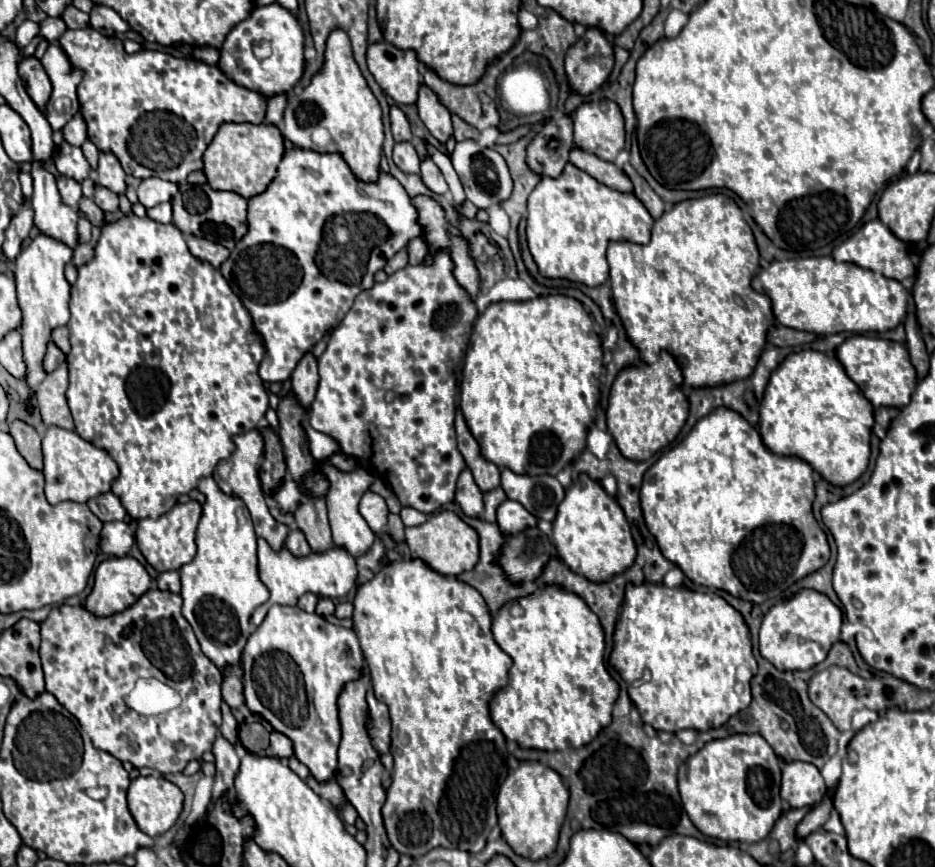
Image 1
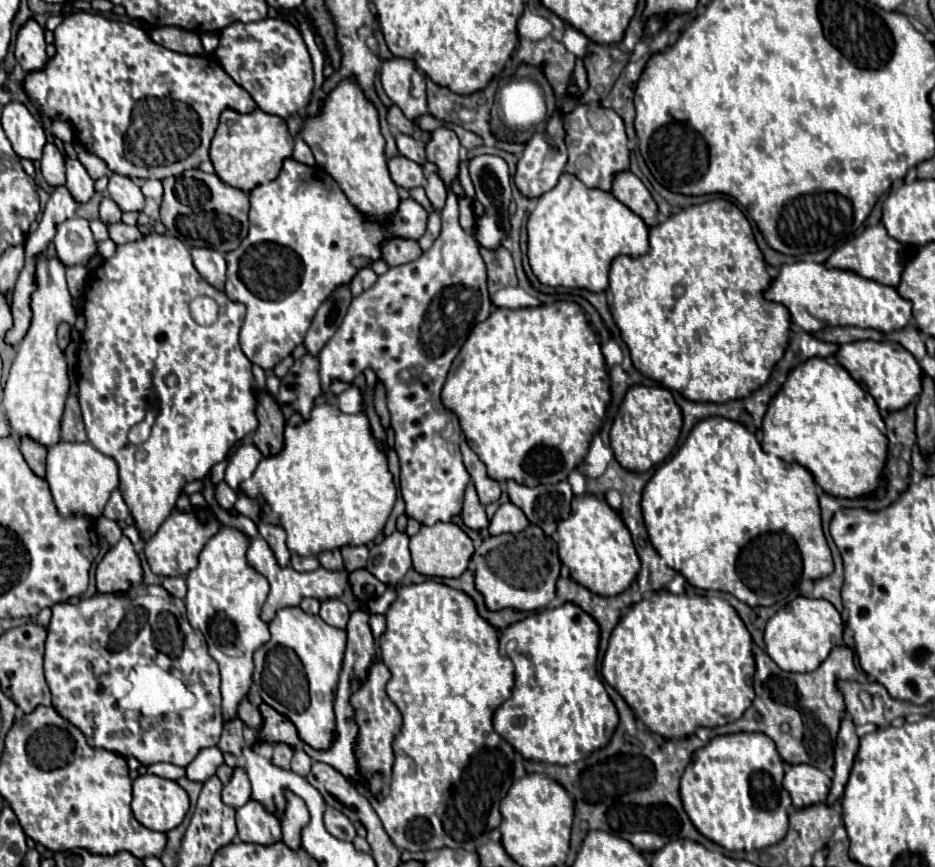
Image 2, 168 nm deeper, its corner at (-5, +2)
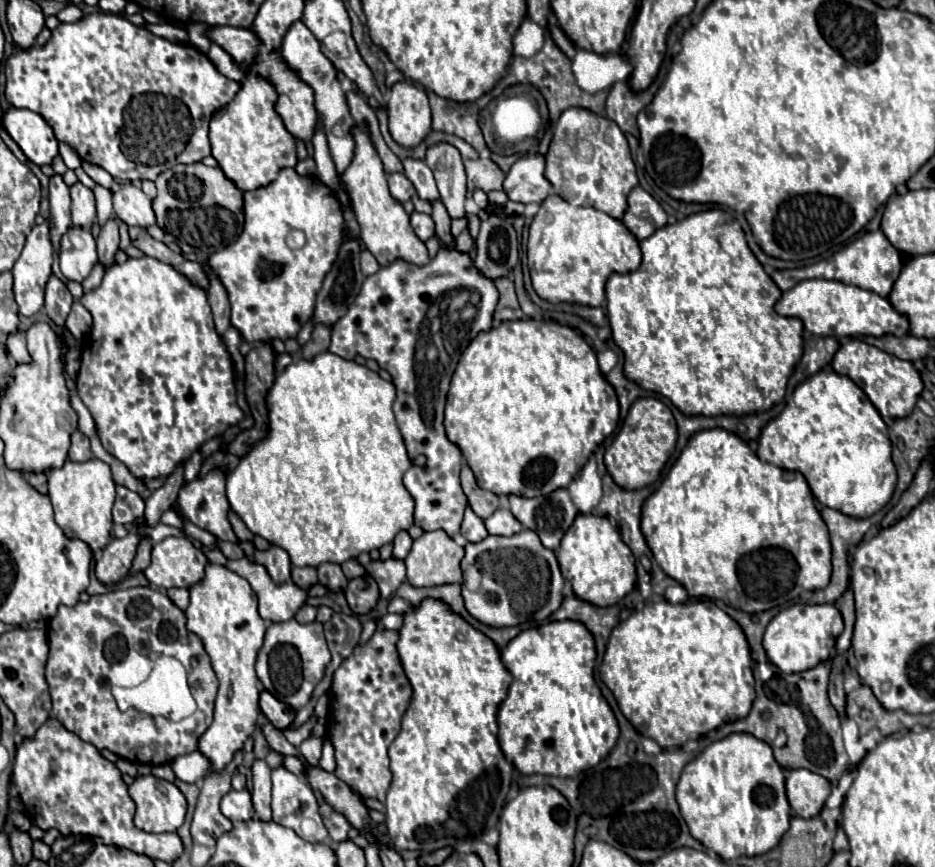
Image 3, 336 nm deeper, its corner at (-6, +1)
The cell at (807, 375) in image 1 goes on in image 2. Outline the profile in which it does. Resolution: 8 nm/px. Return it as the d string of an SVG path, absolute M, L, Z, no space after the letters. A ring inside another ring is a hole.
M811 358L789 374L781 392L771 400L771 406L761 426L763 430L761 448L767 454L777 456L785 462L797 462L805 466L813 474L815 482L829 496L851 500L869 496L881 486L885 494L887 480L881 478L881 474L887 462L887 436L881 430L883 424L885 422L879 408L875 406L875 400L847 374L847 370L843 370L843 366L829 364L823 358Z

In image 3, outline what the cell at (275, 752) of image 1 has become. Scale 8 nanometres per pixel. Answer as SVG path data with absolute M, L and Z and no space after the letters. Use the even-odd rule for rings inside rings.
M262 691L262 693L260 693L260 711L264 713L264 715L270 719L270 723L272 723L276 729L280 729L280 731L288 729L288 727L292 725L292 721L294 721L294 715L296 715L292 707L280 703L280 701L274 699L268 691Z

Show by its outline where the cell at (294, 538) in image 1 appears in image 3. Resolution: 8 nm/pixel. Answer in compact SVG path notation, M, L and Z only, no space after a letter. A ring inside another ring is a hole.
M292 567L292 581L298 587L310 587L310 585L318 583L316 567Z

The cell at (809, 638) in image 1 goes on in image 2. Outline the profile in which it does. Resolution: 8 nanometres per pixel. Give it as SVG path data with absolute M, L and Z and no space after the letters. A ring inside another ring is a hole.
M799 596L787 608L781 608L769 618L765 626L765 650L781 670L811 672L829 656L835 646L841 644L841 636L843 620L831 602Z

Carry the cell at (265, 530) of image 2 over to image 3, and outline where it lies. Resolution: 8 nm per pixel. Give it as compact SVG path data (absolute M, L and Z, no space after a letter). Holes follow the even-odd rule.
M270 545L266 551L256 555L256 559L258 559L258 563L262 563L266 567L266 571L270 573L270 577L276 583L290 581L290 559L282 547Z

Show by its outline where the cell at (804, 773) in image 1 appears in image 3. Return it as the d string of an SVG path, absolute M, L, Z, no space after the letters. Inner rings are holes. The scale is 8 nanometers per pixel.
M796 769L786 773L786 793L792 813L798 817L814 817L824 807L830 793L830 781L808 769Z

